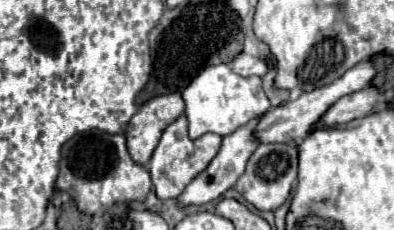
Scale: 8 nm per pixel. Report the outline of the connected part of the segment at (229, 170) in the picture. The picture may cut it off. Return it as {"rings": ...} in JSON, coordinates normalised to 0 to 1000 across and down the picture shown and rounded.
{"rings":[[[647,509],[647,517],[637,517],[627,543],[607,552],[596,578],[566,596],[566,630],[561,630],[556,665],[541,683],[541,700],[530,709],[530,726],[525,726],[515,752],[505,752],[505,761],[475,804],[475,822],[454,848],[454,883],[459,883],[464,900],[470,900],[470,891],[520,891],[520,883],[530,883],[530,874],[546,874],[546,865],[556,865],[581,813],[596,804],[596,787],[617,761],[622,709],[632,700],[637,665],[657,639],[657,604],[647,596],[647,561],[652,561],[657,517],[662,517],[662,509]]]}

